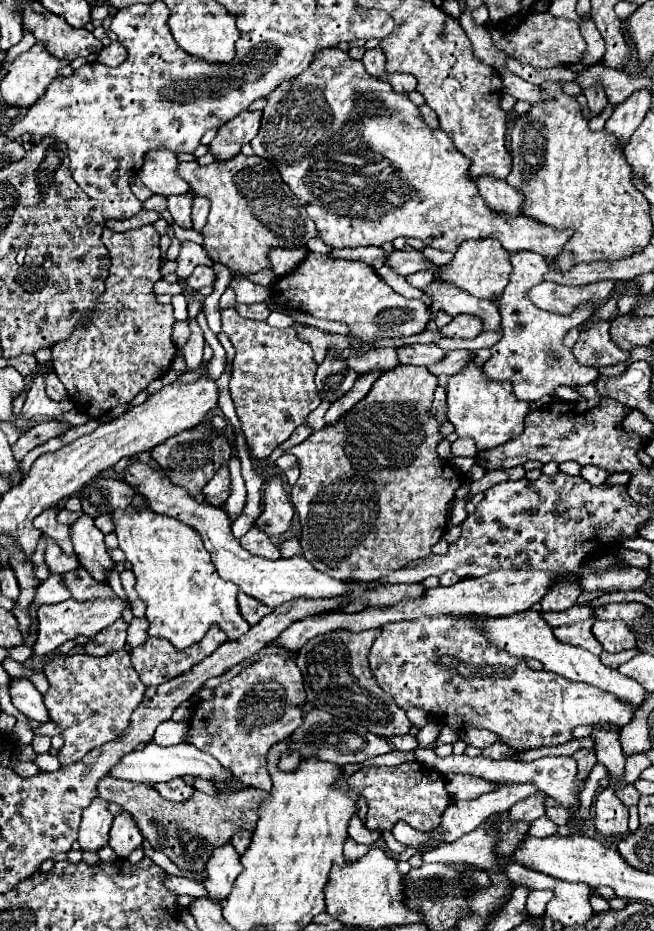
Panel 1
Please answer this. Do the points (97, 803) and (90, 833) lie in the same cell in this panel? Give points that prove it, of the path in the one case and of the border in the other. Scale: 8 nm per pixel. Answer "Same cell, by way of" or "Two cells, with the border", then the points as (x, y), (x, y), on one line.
Same cell, by way of (93, 818)

